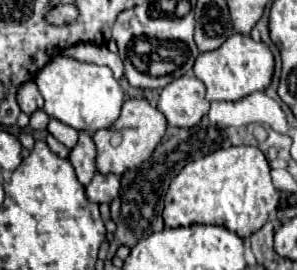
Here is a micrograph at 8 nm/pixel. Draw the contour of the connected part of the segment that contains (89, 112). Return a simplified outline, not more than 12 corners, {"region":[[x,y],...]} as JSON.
{"region":[[55,56],[35,76],[43,110],[109,128],[123,90],[107,66]]}

